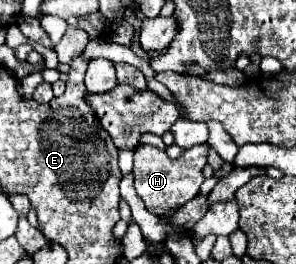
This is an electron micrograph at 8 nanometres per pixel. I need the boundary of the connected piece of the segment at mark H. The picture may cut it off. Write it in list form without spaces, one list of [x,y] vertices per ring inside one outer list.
[[[138,145],[134,149],[134,187],[138,197],[144,201],[146,209],[156,217],[164,217],[170,209],[182,207],[186,201],[194,199],[200,193],[200,185],[204,181],[202,167],[206,165],[208,145],[196,145],[186,149],[182,157],[170,159],[164,151],[152,145]]]

